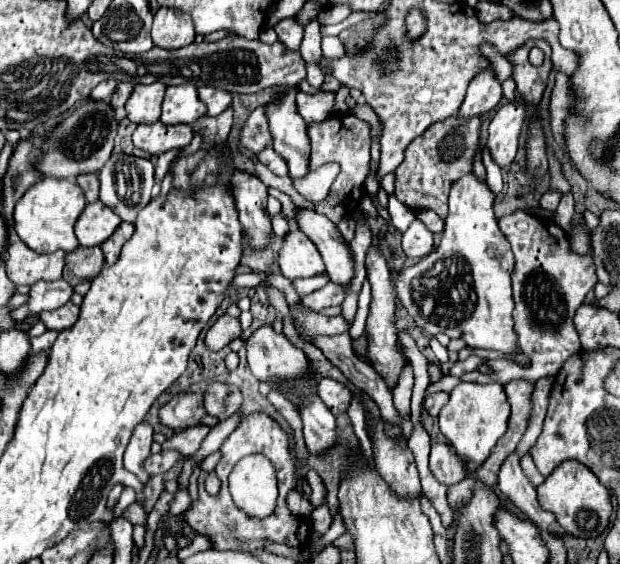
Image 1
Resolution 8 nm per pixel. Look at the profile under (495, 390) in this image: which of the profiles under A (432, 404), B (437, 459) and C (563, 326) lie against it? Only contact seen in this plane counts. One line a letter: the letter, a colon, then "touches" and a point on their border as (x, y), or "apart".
A: touches (444, 405)
B: touches (455, 450)
C: touches (484, 383)

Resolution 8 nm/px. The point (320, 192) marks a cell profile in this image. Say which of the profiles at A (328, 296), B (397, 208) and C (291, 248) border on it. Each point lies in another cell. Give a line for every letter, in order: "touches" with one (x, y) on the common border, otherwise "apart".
A: apart
B: apart
C: apart

